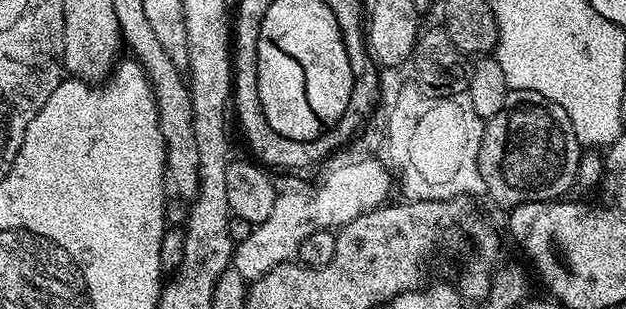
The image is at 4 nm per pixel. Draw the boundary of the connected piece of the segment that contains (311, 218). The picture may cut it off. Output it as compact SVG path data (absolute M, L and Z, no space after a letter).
M356 157L353 163L340 163L330 168L313 187L277 194L267 219L253 226L246 241L235 244L230 267L247 281L262 277L270 273L270 269L295 260L302 241L306 241L310 233L345 227L354 217L381 206L389 198L392 179L387 169L372 158L376 157Z

